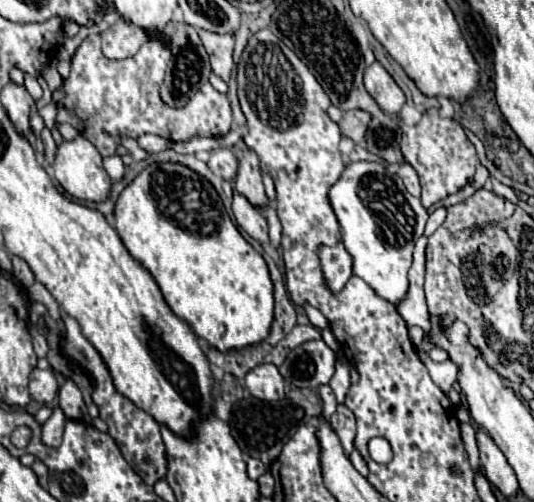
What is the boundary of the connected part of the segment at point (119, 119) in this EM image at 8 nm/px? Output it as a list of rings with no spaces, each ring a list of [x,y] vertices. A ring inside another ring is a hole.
[[[89,35],[83,39],[81,47],[73,55],[71,75],[53,93],[57,101],[57,121],[73,125],[81,135],[85,135],[103,157],[115,155],[115,145],[119,145],[117,135],[139,137],[143,133],[161,135],[171,141],[189,141],[193,137],[223,137],[231,129],[231,107],[223,93],[205,83],[195,99],[183,109],[167,109],[159,97],[159,87],[164,82],[163,67],[173,56],[169,47],[151,37],[143,47],[127,59],[107,59],[101,51],[101,37]]]

